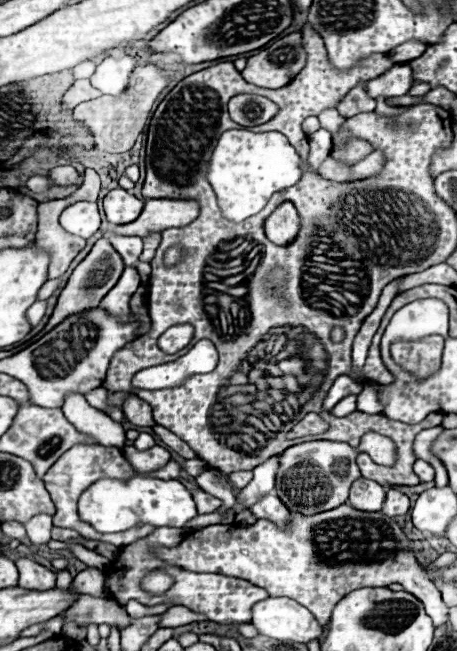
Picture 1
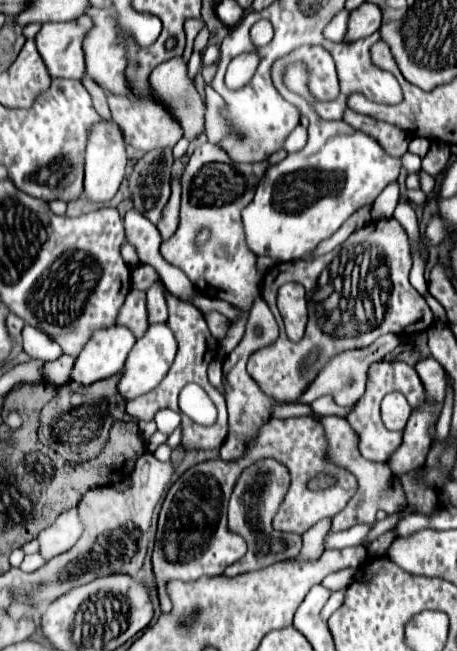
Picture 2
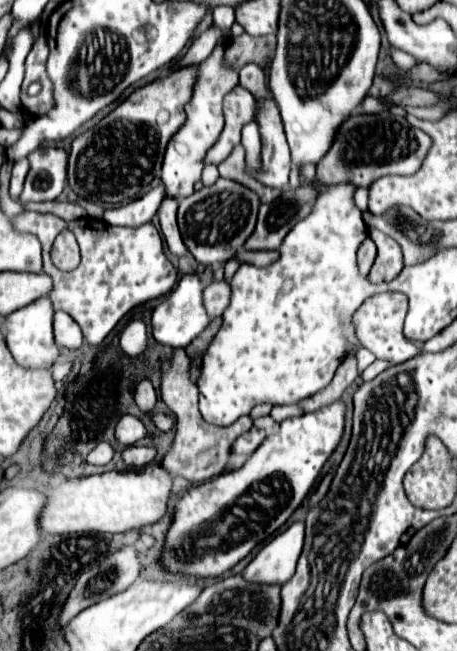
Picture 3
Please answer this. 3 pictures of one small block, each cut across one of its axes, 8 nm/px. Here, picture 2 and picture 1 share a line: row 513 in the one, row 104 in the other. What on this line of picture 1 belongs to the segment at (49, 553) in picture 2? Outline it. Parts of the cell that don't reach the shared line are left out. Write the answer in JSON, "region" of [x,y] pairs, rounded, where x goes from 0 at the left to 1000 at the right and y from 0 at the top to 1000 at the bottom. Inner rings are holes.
{"region":[[[166,123],[153,138],[140,144],[140,166],[162,166],[171,163],[175,157],[188,157],[188,154],[201,154],[201,151],[214,151],[219,141],[210,135],[201,135],[197,123]]]}

